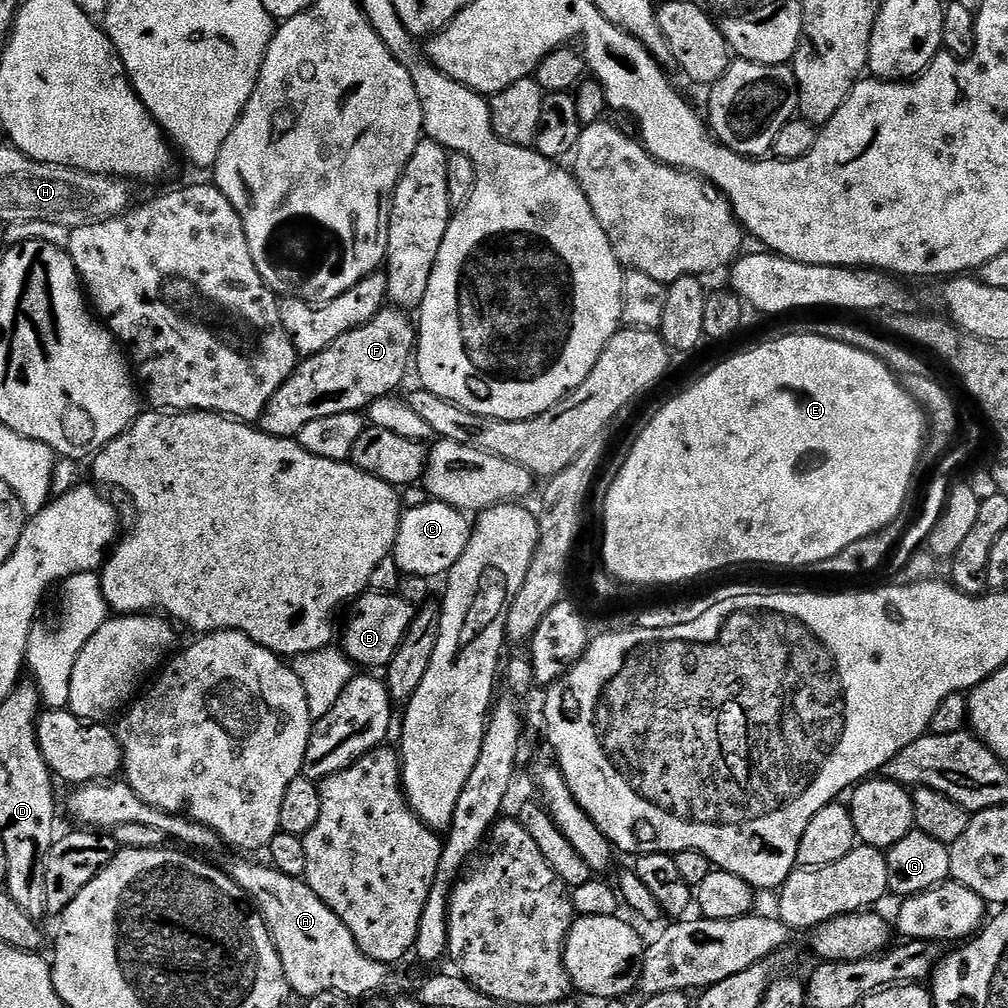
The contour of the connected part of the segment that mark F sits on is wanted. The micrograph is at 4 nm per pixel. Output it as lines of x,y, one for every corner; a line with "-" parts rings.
386,306
366,326
358,330
350,330
350,334
342,334
334,346
326,346
322,354
303,357
297,363
294,374
282,384
278,394
270,398
266,410
261,414
258,427
261,432
271,436
287,436
294,438
307,426
318,418
326,418
330,414
346,414
347,412
363,413
383,396
393,395
396,387
410,376
410,365
414,360
414,353
418,343
418,328
407,311
395,306

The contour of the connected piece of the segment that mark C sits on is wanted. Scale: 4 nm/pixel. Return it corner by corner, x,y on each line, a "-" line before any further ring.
432,500
417,509
407,509
401,515
392,556
405,576
443,577
455,566
458,558
462,558
471,536
472,524
465,513
440,500

